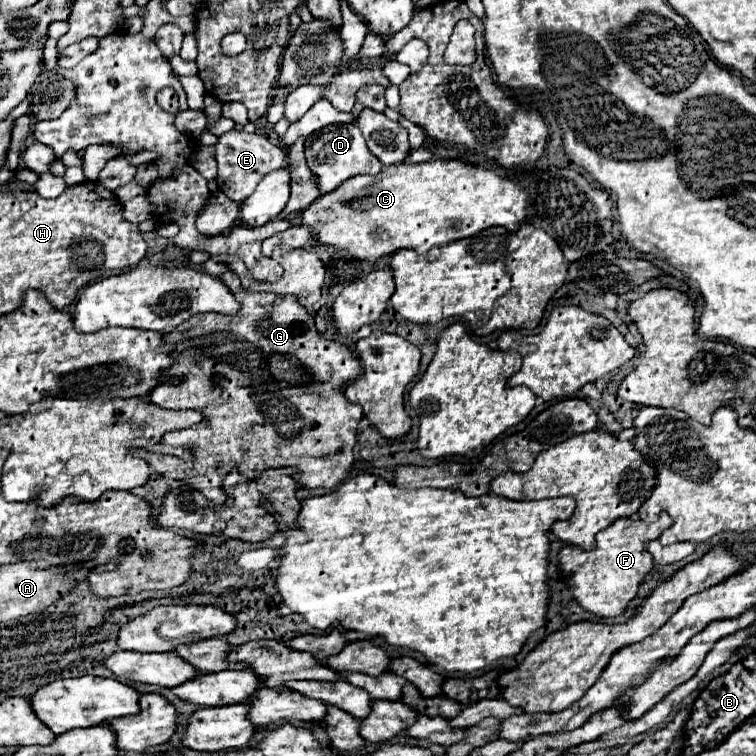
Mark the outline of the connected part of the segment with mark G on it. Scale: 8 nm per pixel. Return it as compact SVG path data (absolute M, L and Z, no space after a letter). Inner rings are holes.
M243 291L241 303L251 305L251 313L241 311L233 317L225 317L227 325L223 329L213 329L207 335L203 335L199 329L185 333L173 331L167 335L167 343L179 343L179 353L175 353L171 375L179 375L183 381L179 385L163 383L149 393L149 401L159 407L195 409L205 413L205 419L209 419L209 423L197 423L189 429L167 433L163 437L163 443L167 445L189 445L193 449L193 461L149 453L143 449L133 451L133 455L147 459L153 471L163 477L189 483L217 505L223 505L227 499L223 479L231 469L237 469L247 479L259 479L259 475L267 469L295 467L297 475L303 479L297 481L297 485L309 489L335 487L347 477L353 465L353 447L357 443L359 421L363 419L363 409L349 403L343 393L343 387L349 381L355 381L361 373L357 357L343 343L325 339L321 333L317 333L313 315L309 315L293 295ZM197 457L207 457L205 475L195 475L195 469L199 471L199 467L195 467Z

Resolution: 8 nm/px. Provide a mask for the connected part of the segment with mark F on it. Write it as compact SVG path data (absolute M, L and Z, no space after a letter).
M663 513L655 523L645 523L637 517L615 521L611 527L597 533L597 547L593 551L581 551L579 547L563 547L559 553L559 567L563 579L573 585L575 599L583 609L597 617L619 617L627 611L635 599L645 575L653 571L653 559L645 543L659 539L665 529L673 525L673 519Z

